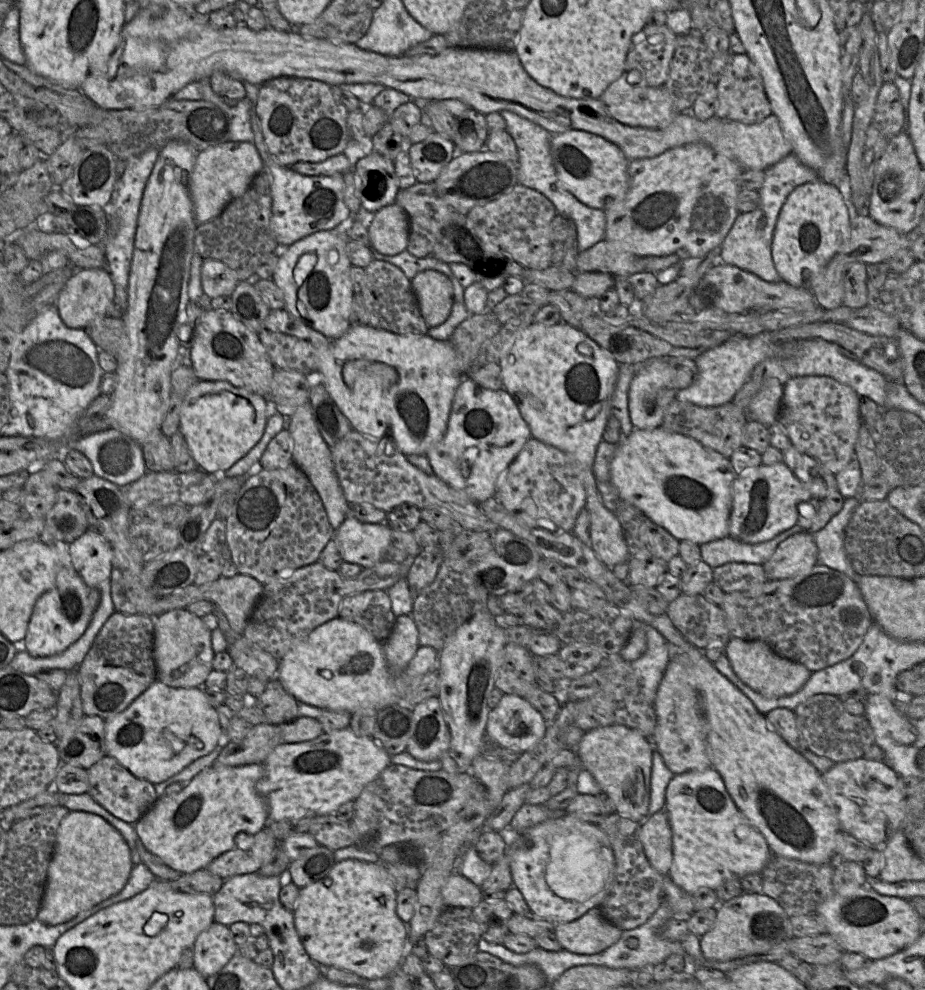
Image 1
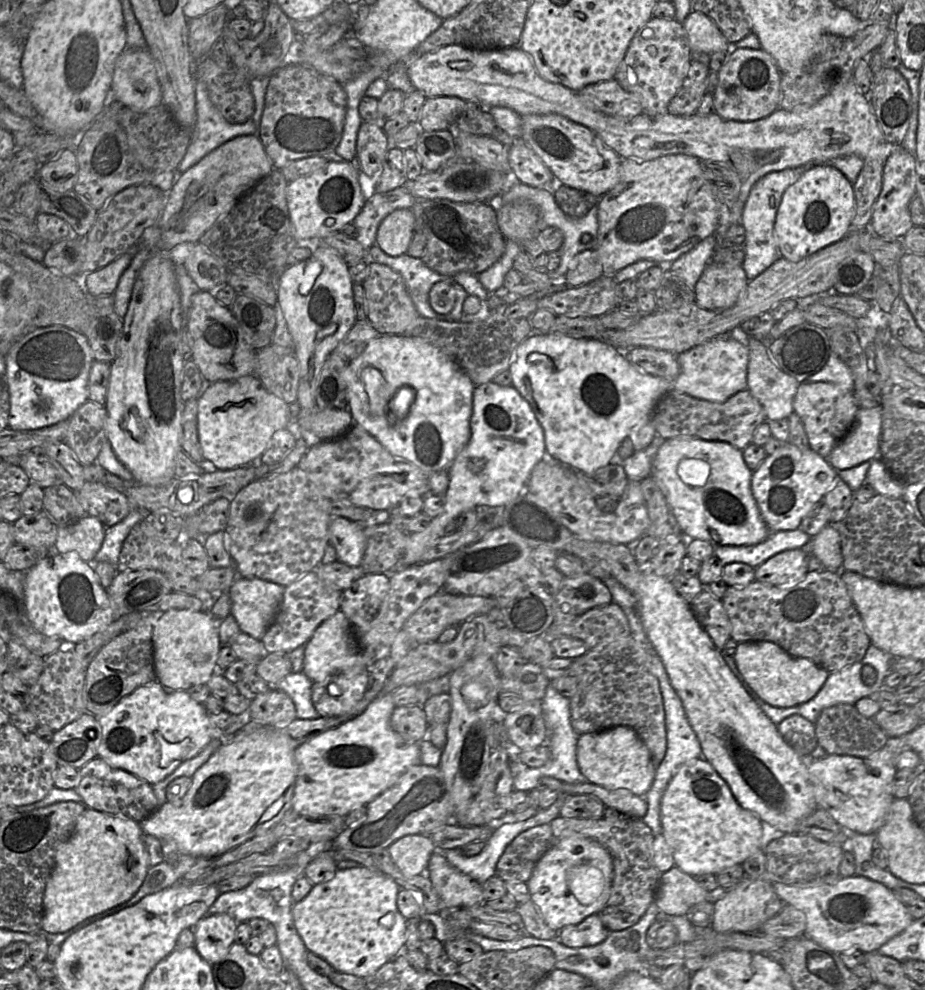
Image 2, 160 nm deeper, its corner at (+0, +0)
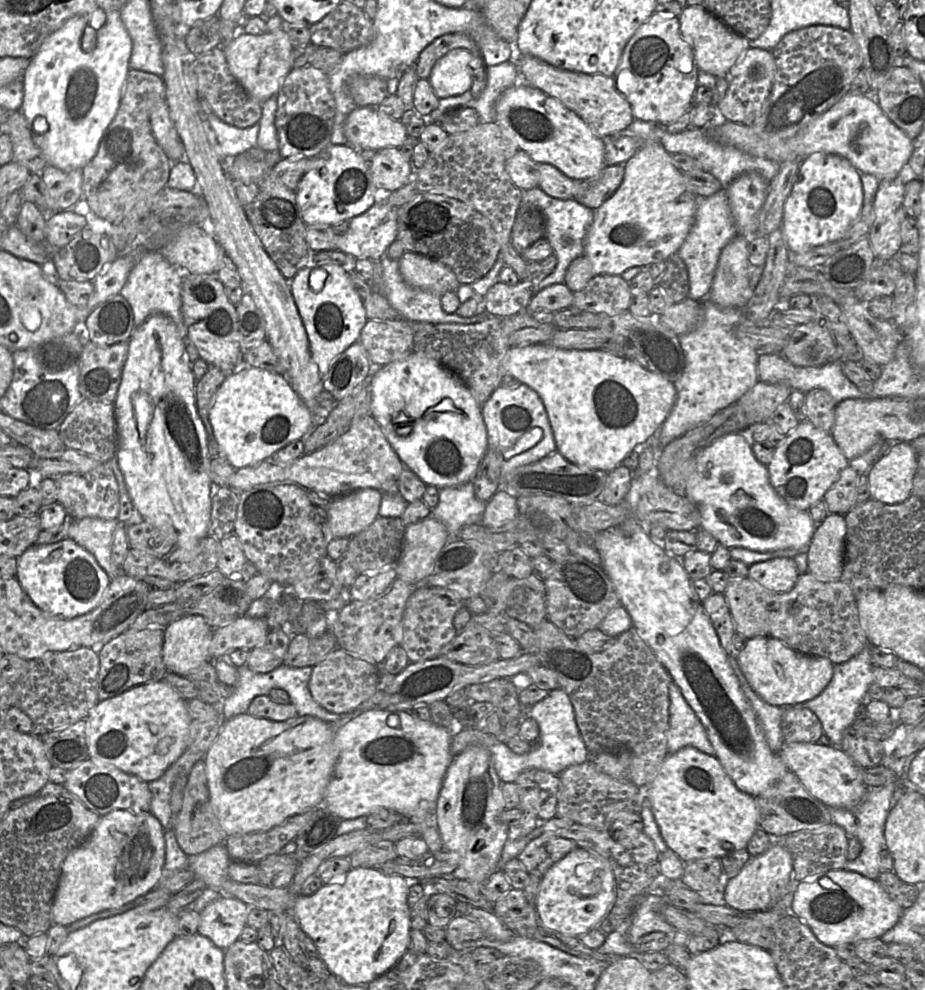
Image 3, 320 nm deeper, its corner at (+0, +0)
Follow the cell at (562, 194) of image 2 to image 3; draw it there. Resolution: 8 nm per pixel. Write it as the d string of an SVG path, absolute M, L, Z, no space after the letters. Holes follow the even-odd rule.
M625 164L605 166L601 172L590 179L576 182L573 199L596 210L619 188L624 178Z

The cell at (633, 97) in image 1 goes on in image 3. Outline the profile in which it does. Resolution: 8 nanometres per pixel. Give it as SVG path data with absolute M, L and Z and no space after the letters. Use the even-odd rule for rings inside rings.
M519 54L517 67L519 82L525 82L559 100L580 116L600 138L624 131L634 120L630 104L619 92L613 76L569 71L537 57L522 54Z

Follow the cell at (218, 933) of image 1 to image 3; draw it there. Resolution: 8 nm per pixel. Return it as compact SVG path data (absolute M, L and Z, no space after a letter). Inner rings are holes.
M220 897L199 914L197 933L207 937L215 946L225 950L240 937L247 925L250 907L234 897Z

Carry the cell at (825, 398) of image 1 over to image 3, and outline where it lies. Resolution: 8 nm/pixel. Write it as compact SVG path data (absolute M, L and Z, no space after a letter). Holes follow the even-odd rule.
M812 389L805 396L805 414L816 427L832 434L837 404L824 389Z

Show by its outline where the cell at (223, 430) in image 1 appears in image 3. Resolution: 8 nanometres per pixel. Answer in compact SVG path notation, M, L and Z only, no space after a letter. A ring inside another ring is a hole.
M257 367L230 374L218 388L209 410L215 439L234 469L254 466L307 432L313 432L311 412L281 374Z

